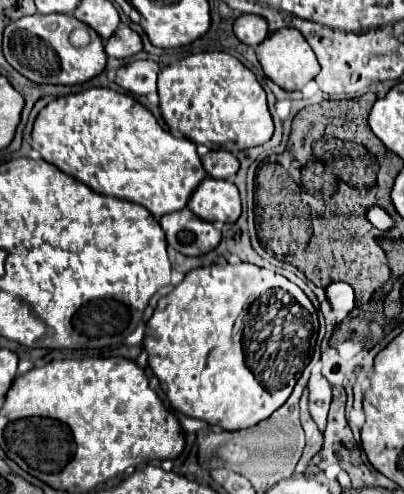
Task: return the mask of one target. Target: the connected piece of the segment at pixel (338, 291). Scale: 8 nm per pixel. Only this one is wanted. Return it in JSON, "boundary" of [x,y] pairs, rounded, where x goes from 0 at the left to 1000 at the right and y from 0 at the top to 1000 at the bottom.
{"boundary":[[[819,573],[809,585],[809,609],[829,634],[829,642],[844,650],[859,642],[859,634],[879,621],[879,597],[874,597],[874,581],[859,573]]]}

